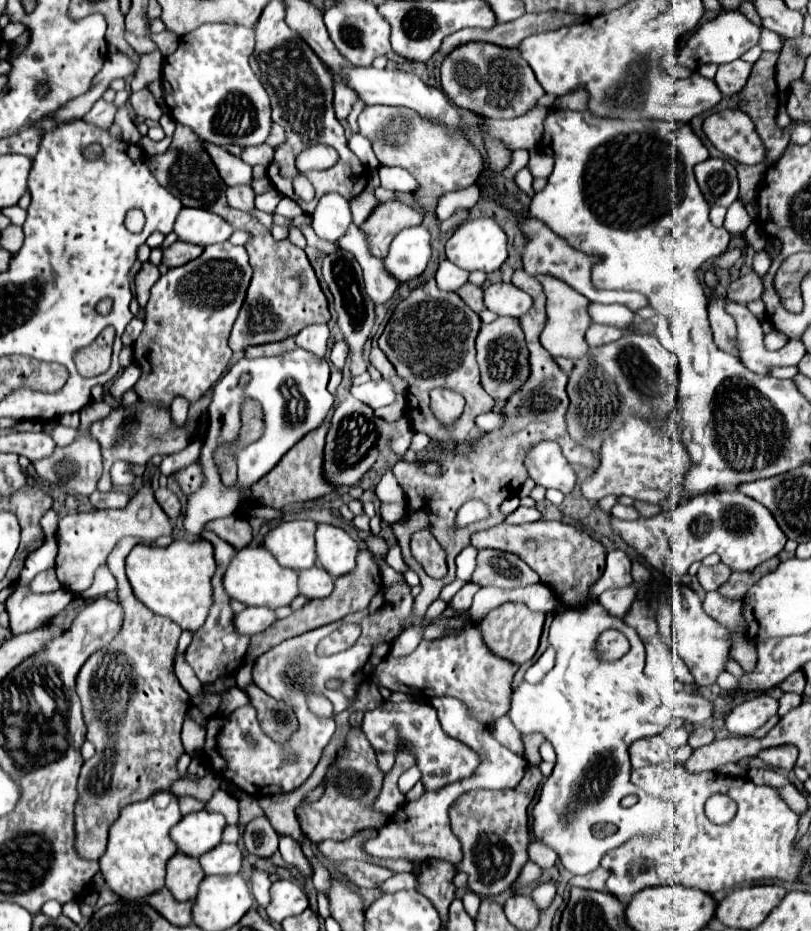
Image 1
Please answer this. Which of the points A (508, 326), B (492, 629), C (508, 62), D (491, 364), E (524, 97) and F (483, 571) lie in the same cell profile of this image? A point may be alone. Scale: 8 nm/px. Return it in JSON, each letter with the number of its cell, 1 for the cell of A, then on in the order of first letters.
{"A":1,"B":2,"C":3,"D":1,"E":3,"F":4}

